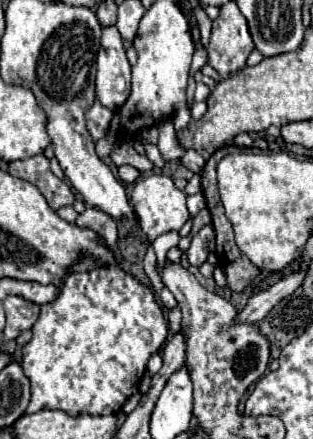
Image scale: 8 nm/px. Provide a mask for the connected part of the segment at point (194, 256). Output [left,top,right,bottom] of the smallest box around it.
[187,225,215,267]

